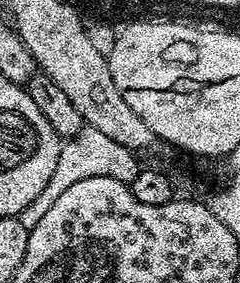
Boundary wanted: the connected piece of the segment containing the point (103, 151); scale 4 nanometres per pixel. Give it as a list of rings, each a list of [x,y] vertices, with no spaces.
[[[85,126],[74,137],[67,139],[60,148],[58,163],[55,164],[54,173],[50,178],[50,183],[42,188],[36,200],[32,200],[29,205],[17,215],[19,222],[28,231],[46,216],[51,205],[55,203],[63,192],[73,184],[78,184],[80,180],[86,180],[92,176],[108,176],[110,179],[117,179],[120,182],[131,183],[134,176],[140,169],[140,163],[136,160],[137,155],[128,148],[123,148],[122,144],[115,143],[110,136],[103,135],[98,129]]]

